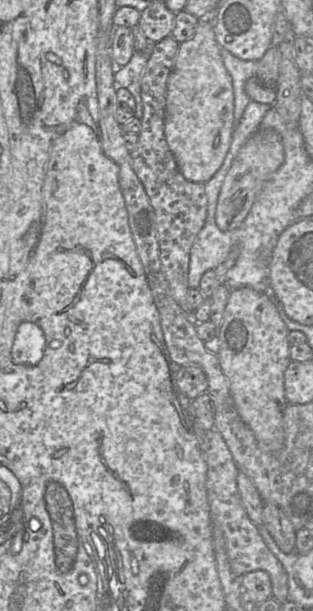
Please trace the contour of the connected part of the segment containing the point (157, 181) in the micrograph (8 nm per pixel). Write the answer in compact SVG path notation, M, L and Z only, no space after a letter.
M168 36L150 44L152 53L141 79L141 131L138 134L137 146L130 152L130 156L132 167L142 182L156 214L162 271L169 283L172 297L185 312L188 312L189 255L194 240L206 220L207 196L203 183L189 181L182 175L164 133L167 82L175 65L180 43L172 36Z

